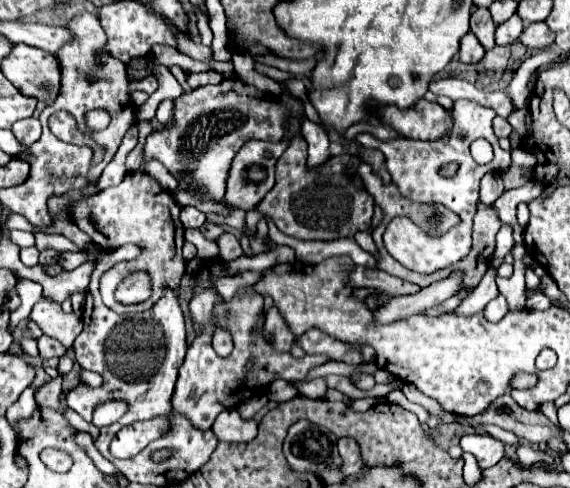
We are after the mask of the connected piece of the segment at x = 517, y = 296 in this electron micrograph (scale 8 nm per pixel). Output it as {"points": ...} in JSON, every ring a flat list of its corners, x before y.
{"points":[[514,244,514,248,510,250,510,254,514,256,514,274,510,278,496,278,498,290,500,294,504,294,504,298,508,300,508,308,512,312,520,312,526,308,526,284,524,284,524,274,526,274,526,264,524,264,524,256,526,256,526,248,524,244]]}

